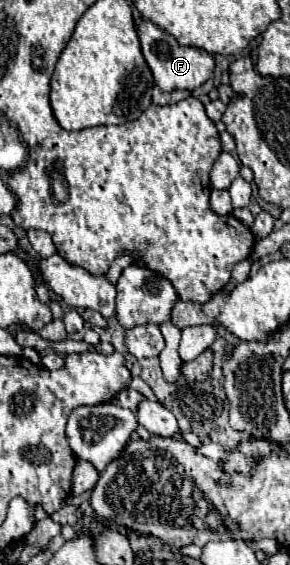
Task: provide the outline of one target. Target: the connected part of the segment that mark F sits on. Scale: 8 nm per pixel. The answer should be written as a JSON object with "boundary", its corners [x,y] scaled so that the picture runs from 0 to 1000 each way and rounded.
{"boundary":[[[493,28],[472,39],[472,60],[486,71],[493,103],[500,103],[507,117],[521,120],[541,152],[562,163],[590,163],[590,159],[617,159],[617,156],[624,159],[672,159],[728,138],[741,110],[734,110],[734,99],[714,96],[707,88],[666,85],[666,81],[617,81],[590,60],[576,60],[569,53],[555,53],[548,46],[534,46],[528,39],[514,39]]]}

